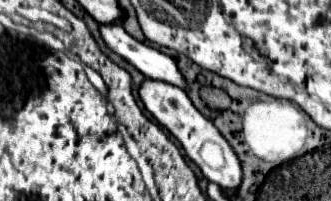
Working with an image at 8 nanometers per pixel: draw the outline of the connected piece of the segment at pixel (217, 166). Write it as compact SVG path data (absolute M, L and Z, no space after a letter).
M143 80L141 88L139 88L139 96L145 104L145 108L149 110L149 114L161 124L165 126L185 148L185 154L201 168L203 176L209 182L215 180L241 180L241 164L239 158L235 156L233 148L229 146L229 142L221 136L221 132L213 126L213 122L209 122L189 100L189 96L175 88L175 84L167 84L165 80Z

